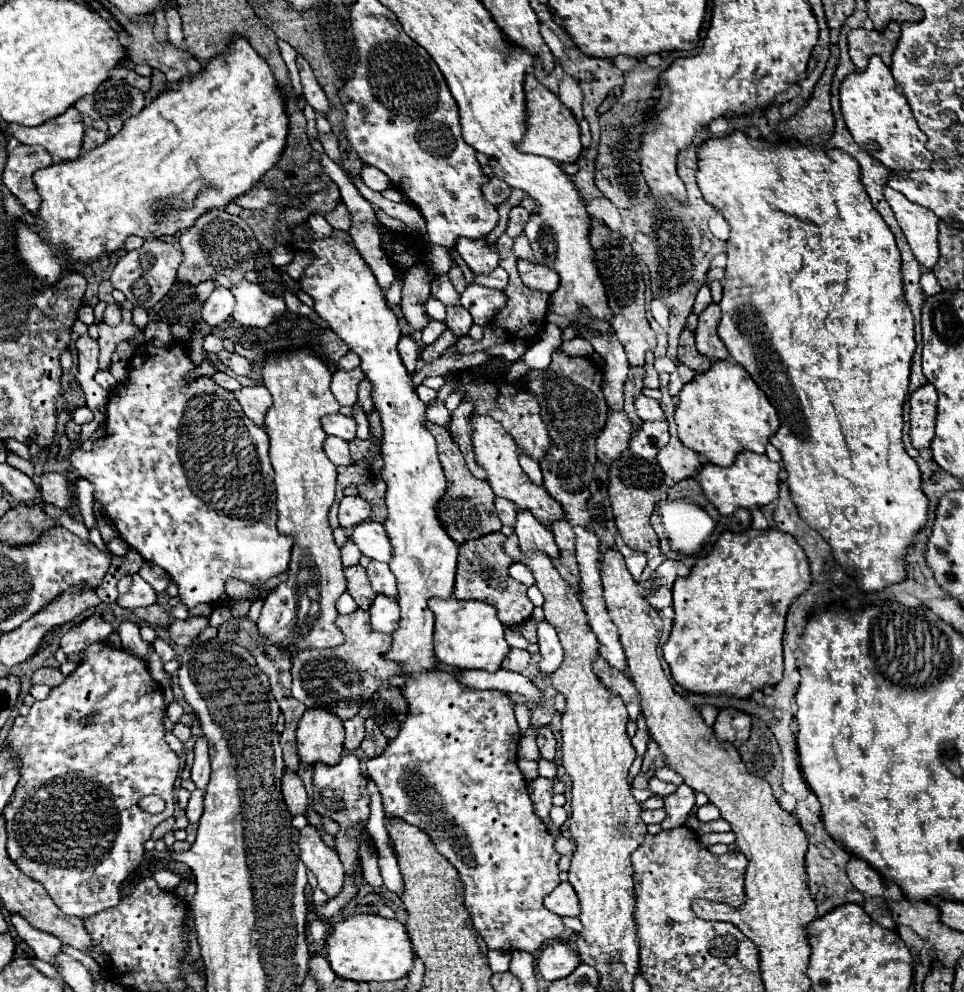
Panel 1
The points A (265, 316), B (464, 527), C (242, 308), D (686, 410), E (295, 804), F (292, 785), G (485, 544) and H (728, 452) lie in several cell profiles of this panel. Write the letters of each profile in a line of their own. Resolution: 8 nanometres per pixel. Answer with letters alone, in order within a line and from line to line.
A C
B
D H
E F
G

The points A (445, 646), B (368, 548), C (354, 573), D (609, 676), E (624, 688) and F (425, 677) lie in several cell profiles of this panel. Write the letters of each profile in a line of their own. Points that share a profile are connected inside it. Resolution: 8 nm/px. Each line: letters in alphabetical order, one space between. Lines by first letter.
A
B
C
D E
F

